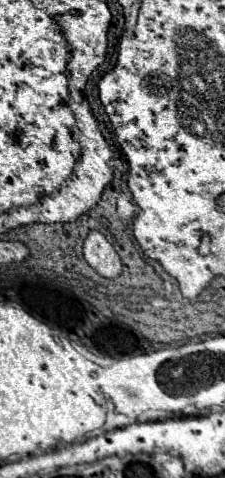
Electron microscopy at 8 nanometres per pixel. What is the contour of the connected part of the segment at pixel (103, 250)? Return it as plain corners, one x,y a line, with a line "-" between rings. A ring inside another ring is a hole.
92,231
84,241
84,259
86,263
102,277
114,279
122,273
120,257
116,255
114,247
100,231

